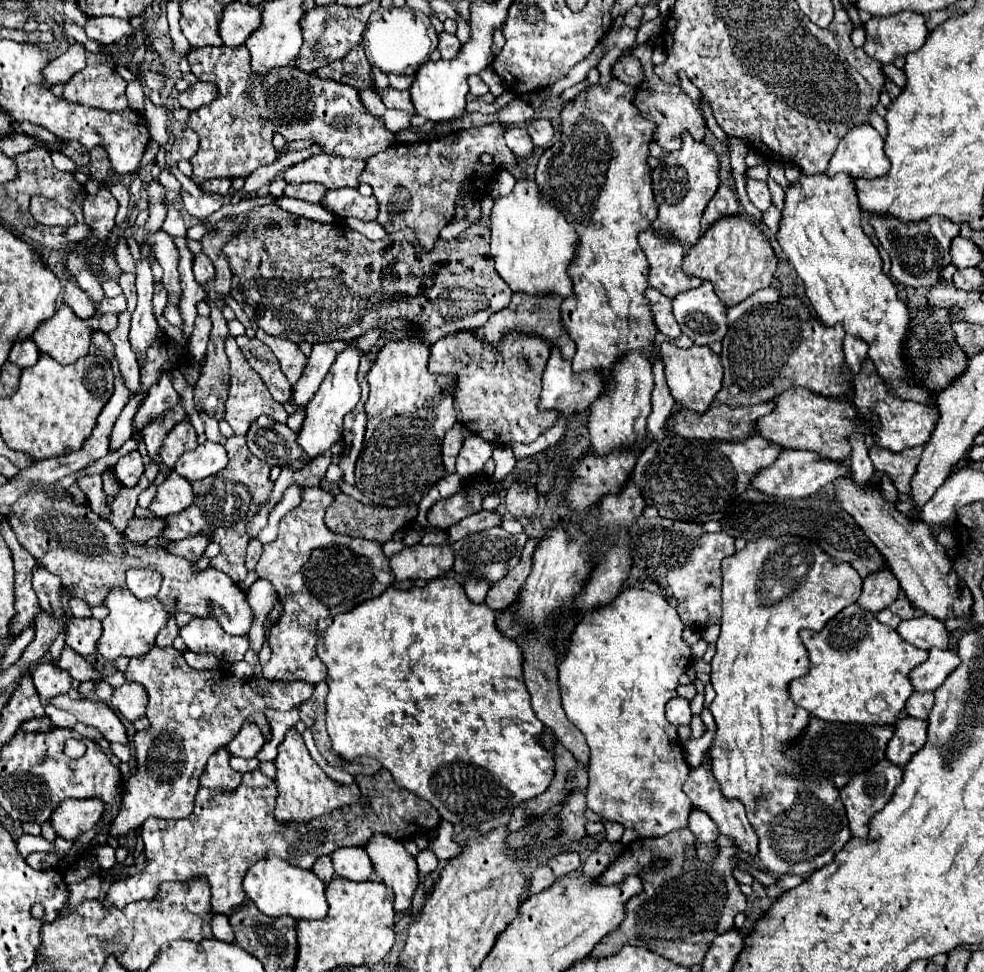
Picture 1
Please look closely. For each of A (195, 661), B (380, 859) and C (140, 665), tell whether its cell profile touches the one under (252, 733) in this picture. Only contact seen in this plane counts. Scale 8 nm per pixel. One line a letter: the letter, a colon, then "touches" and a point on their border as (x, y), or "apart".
A: apart
B: apart
C: touches (243, 724)

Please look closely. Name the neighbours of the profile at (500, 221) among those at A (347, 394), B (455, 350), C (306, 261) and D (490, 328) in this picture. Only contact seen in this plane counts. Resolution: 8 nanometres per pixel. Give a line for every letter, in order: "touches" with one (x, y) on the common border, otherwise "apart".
A: apart
B: apart
C: touches (494, 263)
D: touches (538, 295)

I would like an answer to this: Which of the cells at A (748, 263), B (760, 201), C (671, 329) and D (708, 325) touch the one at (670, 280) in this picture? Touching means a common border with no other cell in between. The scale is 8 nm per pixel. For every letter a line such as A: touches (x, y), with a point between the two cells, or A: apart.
A: touches (681, 267)
B: apart
C: touches (661, 293)
D: touches (683, 292)

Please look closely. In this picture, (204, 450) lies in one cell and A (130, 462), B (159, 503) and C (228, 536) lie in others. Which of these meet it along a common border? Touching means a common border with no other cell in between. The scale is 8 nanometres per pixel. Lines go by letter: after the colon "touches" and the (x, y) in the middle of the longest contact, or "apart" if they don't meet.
A: apart
B: touches (181, 475)
C: touches (223, 467)

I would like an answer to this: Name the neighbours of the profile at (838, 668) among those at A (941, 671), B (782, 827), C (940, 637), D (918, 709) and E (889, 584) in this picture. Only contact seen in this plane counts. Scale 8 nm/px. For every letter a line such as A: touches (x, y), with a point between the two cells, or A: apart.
A: touches (914, 668)
B: touches (808, 657)
C: touches (910, 642)
D: touches (907, 700)
E: touches (865, 609)

